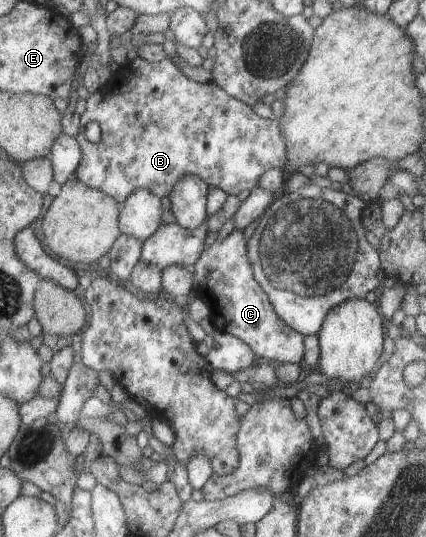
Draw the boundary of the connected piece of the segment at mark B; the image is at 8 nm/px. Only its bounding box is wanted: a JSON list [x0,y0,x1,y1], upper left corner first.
[76,57,288,207]

